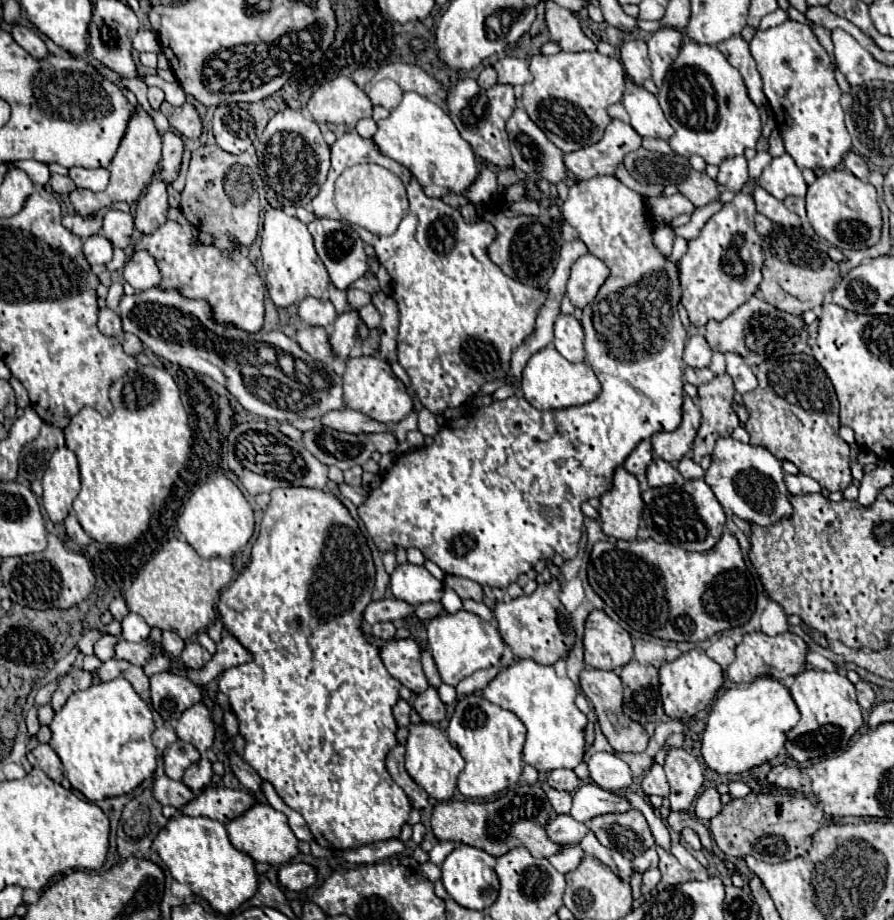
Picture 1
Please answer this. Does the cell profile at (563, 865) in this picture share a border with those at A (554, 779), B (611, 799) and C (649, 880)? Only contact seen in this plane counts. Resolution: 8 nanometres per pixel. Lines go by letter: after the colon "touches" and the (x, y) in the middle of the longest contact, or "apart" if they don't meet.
A: apart
B: apart
C: apart

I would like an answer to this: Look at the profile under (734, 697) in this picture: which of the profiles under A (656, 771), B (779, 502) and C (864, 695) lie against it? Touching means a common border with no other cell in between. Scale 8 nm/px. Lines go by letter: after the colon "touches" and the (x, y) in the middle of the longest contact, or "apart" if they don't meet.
A: apart
B: apart
C: apart

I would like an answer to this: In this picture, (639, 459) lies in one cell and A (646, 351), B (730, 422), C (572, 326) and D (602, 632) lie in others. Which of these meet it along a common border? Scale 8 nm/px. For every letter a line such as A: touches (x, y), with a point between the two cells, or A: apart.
A: touches (633, 448)
B: apart
C: apart
D: apart

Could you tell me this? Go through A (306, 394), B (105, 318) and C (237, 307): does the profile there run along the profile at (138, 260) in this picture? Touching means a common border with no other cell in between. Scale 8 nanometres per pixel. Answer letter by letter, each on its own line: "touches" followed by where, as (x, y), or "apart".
A: touches (146, 289)
B: apart
C: touches (154, 262)

